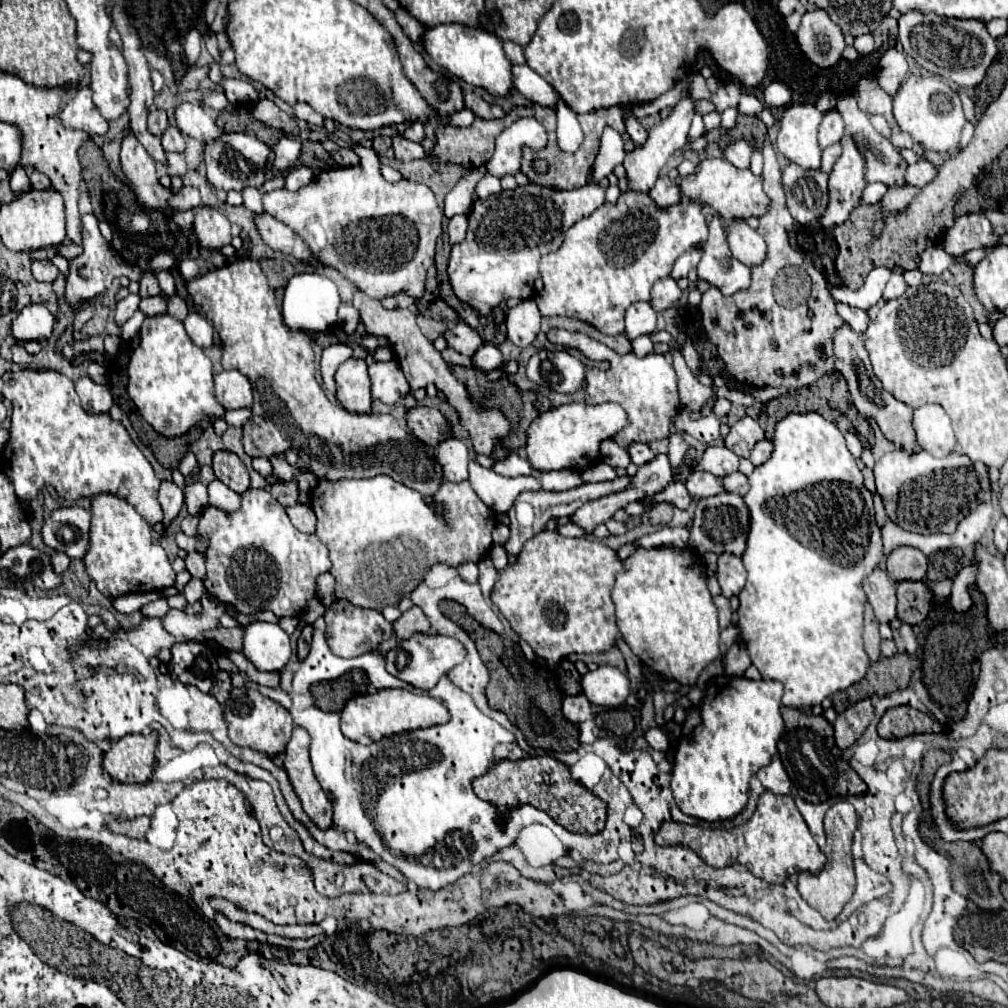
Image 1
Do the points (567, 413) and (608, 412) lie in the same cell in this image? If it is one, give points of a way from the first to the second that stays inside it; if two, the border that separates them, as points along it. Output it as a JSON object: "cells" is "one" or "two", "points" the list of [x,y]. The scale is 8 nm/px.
{"cells":"one","points":[[578,416]]}

